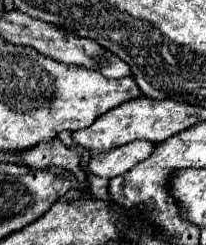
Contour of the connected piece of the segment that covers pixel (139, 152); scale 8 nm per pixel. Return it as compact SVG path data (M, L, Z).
M138 140L134 144L124 144L122 148L114 148L114 152L102 152L94 154L86 166L82 166L84 172L92 172L100 178L114 178L122 172L130 170L134 164L144 160L154 150L156 144L144 144L144 140Z

